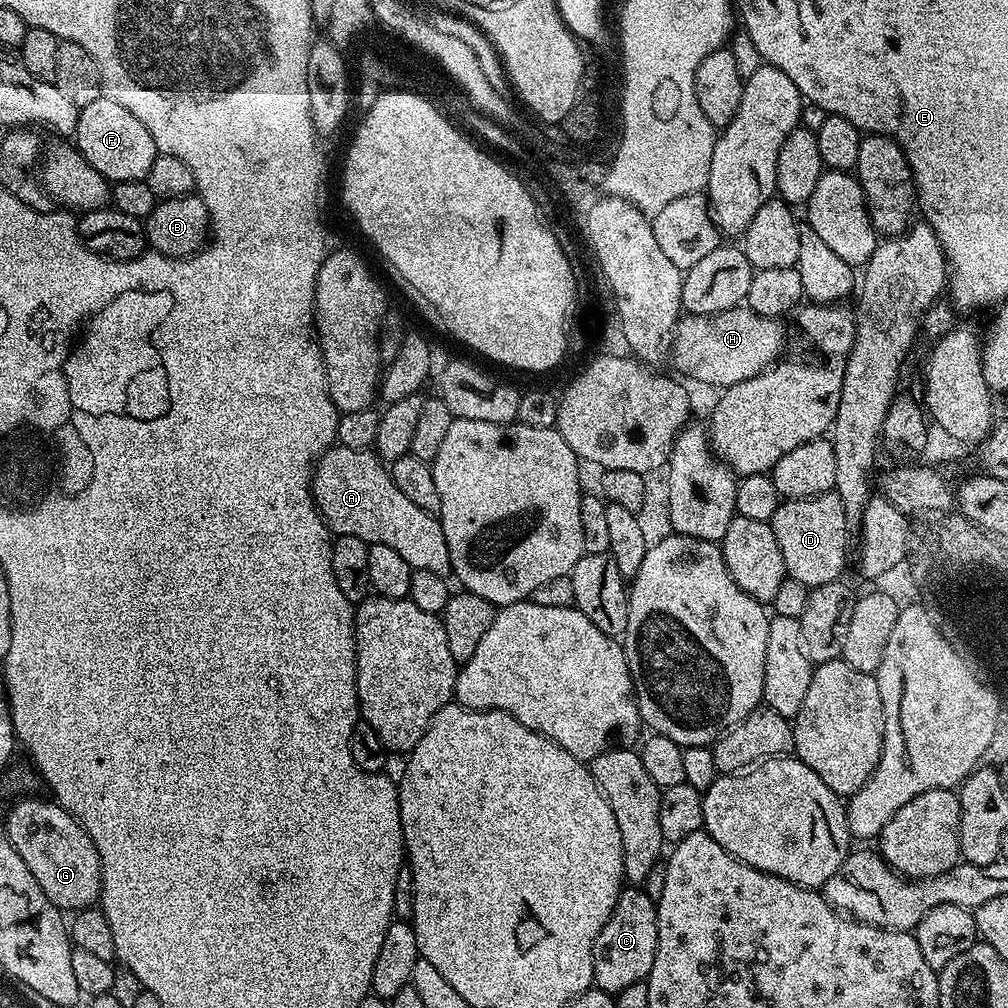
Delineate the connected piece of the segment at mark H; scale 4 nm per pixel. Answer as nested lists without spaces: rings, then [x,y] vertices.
[[[747,306],[709,316],[681,315],[672,332],[670,364],[672,360],[681,377],[689,376],[700,384],[713,384],[716,390],[746,382],[781,359],[784,323],[783,319],[763,316]]]

